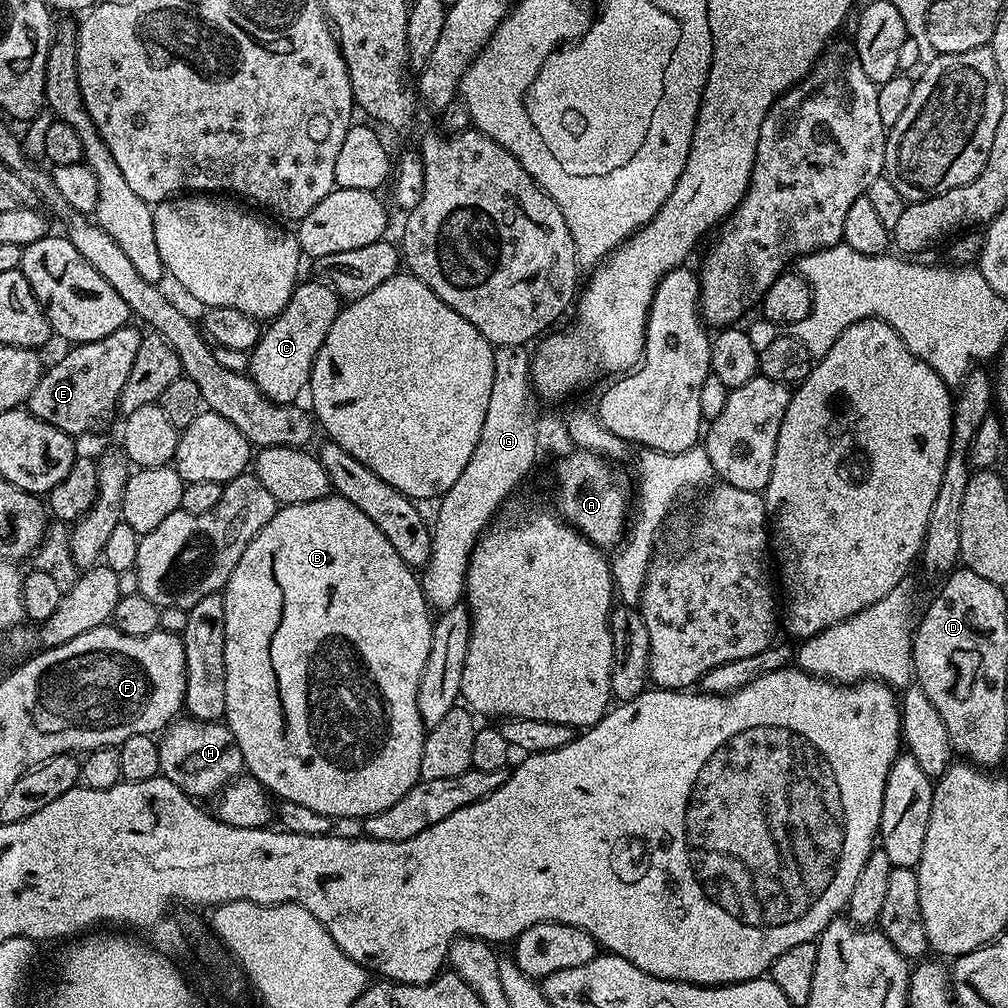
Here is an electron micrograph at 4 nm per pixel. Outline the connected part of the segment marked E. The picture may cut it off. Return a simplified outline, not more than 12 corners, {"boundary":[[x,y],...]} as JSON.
{"boundary":[[142,332],[69,347],[28,411],[80,438],[117,411]]}

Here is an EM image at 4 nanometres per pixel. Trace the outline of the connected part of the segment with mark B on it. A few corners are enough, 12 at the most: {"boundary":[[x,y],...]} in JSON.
{"boundary":[[335,494],[222,589],[247,775],[363,818],[420,780],[434,620]]}

